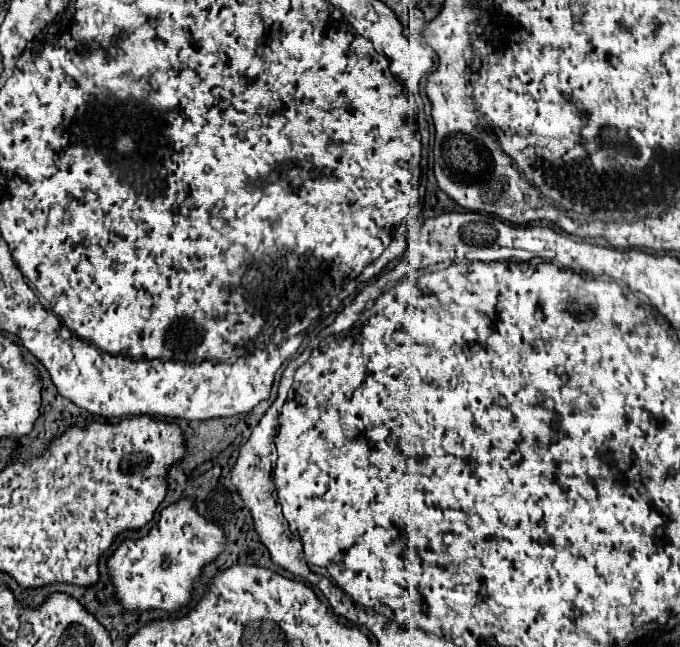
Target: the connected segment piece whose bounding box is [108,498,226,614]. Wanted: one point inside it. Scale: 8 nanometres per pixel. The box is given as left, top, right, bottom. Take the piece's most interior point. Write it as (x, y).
(157, 571)

